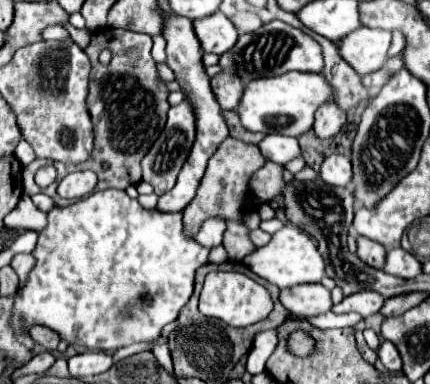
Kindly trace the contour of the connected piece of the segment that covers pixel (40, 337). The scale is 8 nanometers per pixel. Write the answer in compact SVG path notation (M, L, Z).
M32 326L30 336L32 336L32 340L34 340L36 344L40 344L40 346L42 346L44 350L48 350L48 352L56 350L58 340L60 340L56 332L52 332L50 328L44 328L44 326Z

